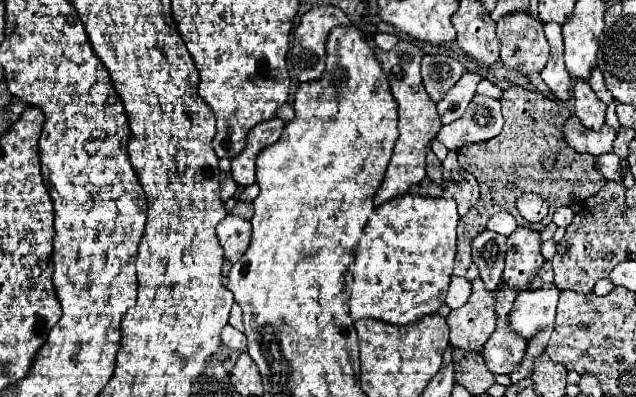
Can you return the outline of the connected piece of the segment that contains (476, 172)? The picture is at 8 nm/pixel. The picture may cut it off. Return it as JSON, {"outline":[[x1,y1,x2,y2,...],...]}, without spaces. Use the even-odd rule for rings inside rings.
{"outline":[[511,86,503,92,501,110,505,126,497,138,465,144,457,150,459,166,471,172,481,186,481,196,475,204,475,216,483,216,483,212,497,214,499,210,507,210,515,216,518,226,540,231,552,221,557,208,581,204,607,184,607,178,595,166,595,156,579,154,565,142,563,124,571,116,565,104,545,98,541,92],[525,192,539,194,549,204,547,216,538,223,528,222,517,212,515,202]]}

